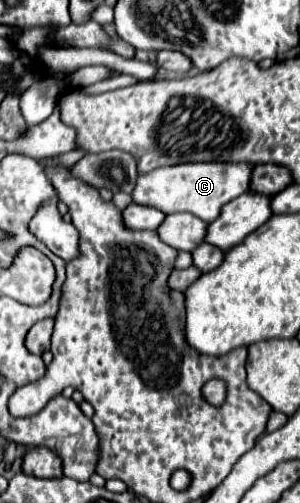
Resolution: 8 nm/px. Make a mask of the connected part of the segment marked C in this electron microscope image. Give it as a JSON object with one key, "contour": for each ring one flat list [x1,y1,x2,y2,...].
{"contour":[[184,163,174,167,160,167,146,175,140,175,136,187,132,189,132,201,138,205,160,209,162,213,172,213,172,209,210,209,210,211,188,211,198,219,210,223,220,213,220,207,234,197,248,191,252,167,246,165,226,165,226,163]]}

